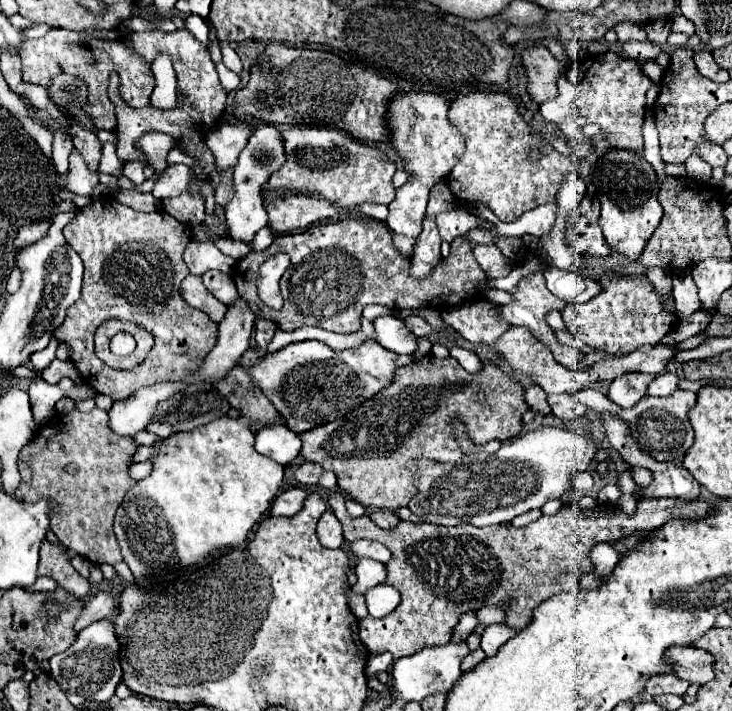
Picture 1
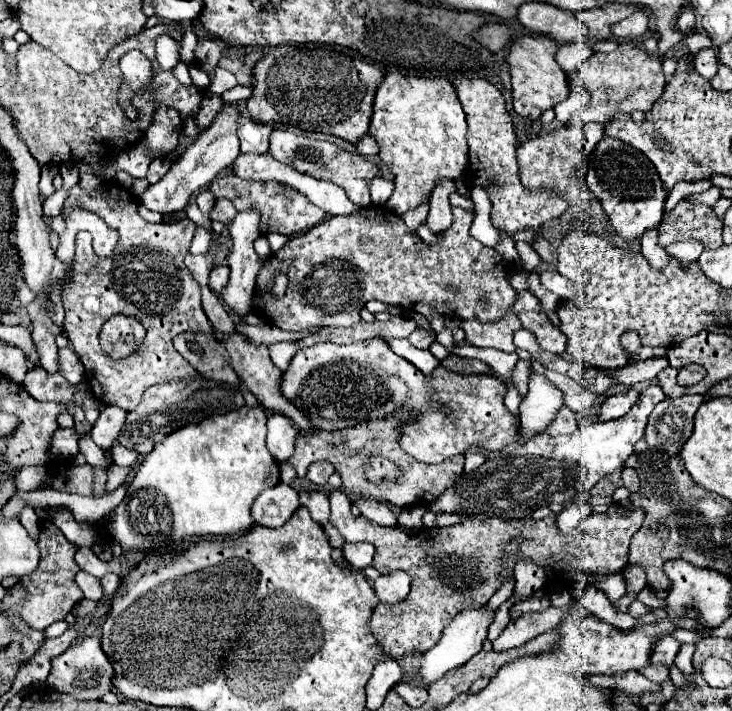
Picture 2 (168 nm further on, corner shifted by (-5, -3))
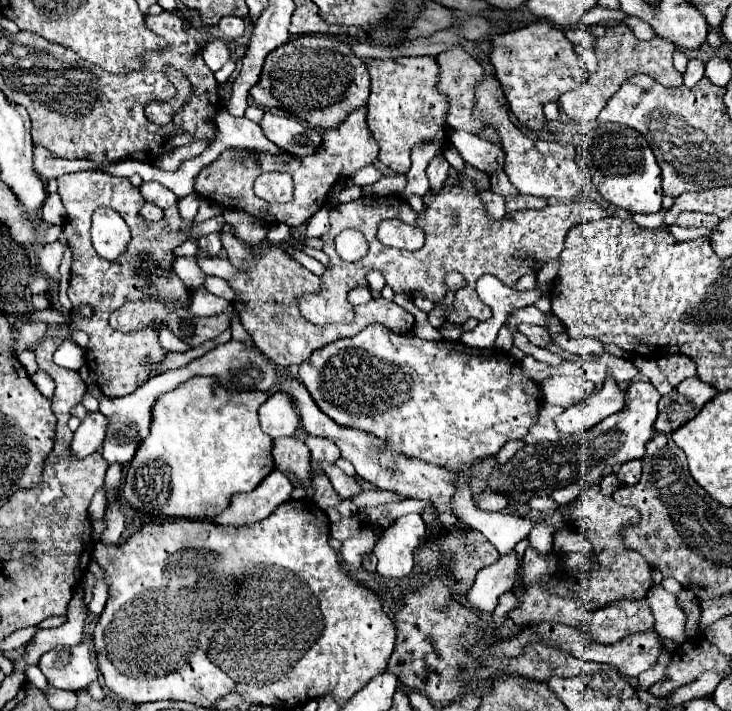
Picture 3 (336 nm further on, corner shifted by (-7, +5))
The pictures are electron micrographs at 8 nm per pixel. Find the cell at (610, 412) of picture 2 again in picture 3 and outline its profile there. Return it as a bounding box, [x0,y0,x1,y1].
[556,378,624,434]

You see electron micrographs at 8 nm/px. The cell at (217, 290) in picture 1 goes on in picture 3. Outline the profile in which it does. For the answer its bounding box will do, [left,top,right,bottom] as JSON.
[198,232,222,256]

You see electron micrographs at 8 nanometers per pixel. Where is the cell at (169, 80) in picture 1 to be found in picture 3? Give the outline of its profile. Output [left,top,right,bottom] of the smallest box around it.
[34,146,100,180]

